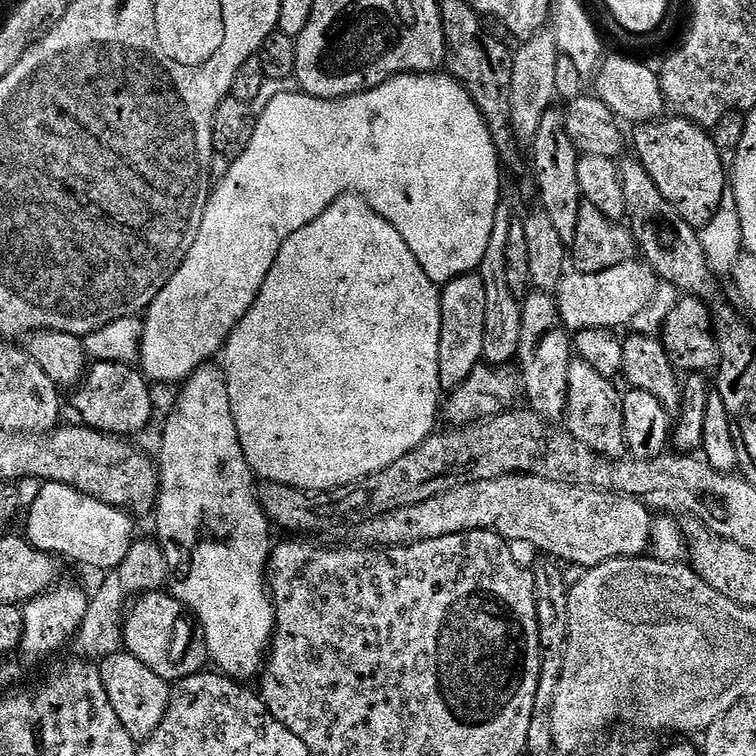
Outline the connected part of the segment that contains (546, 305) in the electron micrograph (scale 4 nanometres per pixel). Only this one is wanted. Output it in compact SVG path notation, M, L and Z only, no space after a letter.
M533 290L520 306L522 338L518 342L518 371L522 381L522 396L535 416L549 422L565 419L567 383L574 359L574 340L560 317L560 305L555 295Z

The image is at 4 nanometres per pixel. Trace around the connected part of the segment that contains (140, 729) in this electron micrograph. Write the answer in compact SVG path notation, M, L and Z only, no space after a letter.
M121 650L113 656L107 656L99 661L100 683L103 684L106 694L110 698L110 706L114 706L114 714L126 726L126 734L137 742L149 740L158 730L162 718L172 701L172 688L169 681L158 678L150 666L142 666L138 658L131 656L128 651Z

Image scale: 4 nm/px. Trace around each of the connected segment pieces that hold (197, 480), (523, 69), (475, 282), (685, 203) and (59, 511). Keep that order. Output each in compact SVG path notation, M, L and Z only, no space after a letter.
M216 362L203 364L183 381L180 390L168 421L162 424L158 455L160 492L154 509L154 540L164 551L171 576L171 595L182 601L196 617L200 631L204 633L211 663L237 682L252 682L261 675L276 630L276 606L272 603L267 577L268 561L274 547L274 528L262 510L257 485L252 485L254 473L243 456L227 393L225 369Z
M550 30L537 32L531 40L523 41L519 47L515 49L512 58L514 78L510 78L512 129L516 132L517 141L531 142L538 134L538 126L542 126L542 118L557 99L555 83L561 55L556 45L556 35Z
M479 274L454 278L443 285L442 334L438 342L438 370L440 386L451 394L484 360L484 335L486 334L486 286Z
M677 116L637 125L633 132L634 154L657 183L662 196L692 228L705 228L718 212L722 198L728 192L728 168L712 134L700 124Z
M45 481L28 512L25 537L39 552L58 558L70 559L101 572L109 572L121 564L132 549L134 534L133 517L125 510L110 507L92 496L82 495L64 483Z

